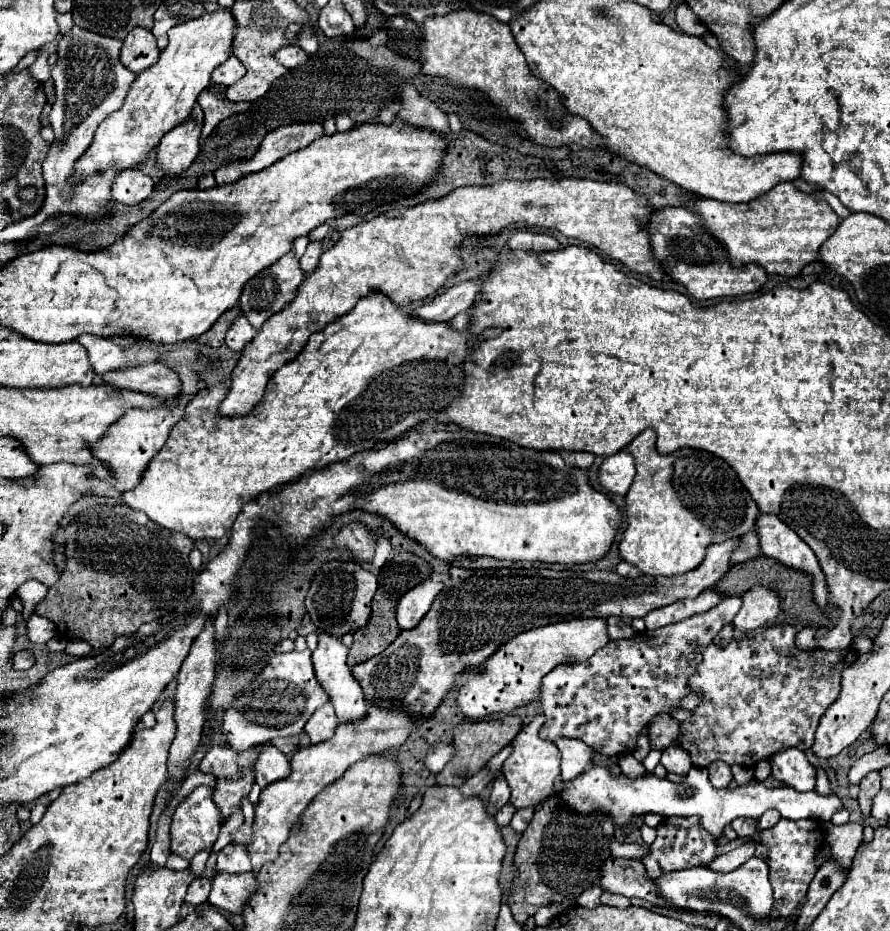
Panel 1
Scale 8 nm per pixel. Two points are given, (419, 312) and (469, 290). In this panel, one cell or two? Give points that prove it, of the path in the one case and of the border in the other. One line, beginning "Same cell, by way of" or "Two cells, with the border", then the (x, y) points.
Same cell, by way of (454, 293)

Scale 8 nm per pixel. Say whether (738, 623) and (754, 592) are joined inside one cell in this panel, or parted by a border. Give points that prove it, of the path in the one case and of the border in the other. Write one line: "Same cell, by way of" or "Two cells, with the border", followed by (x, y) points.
Same cell, by way of (747, 625)

